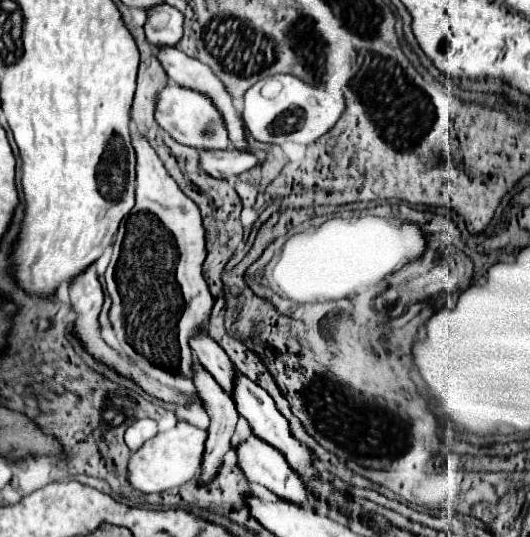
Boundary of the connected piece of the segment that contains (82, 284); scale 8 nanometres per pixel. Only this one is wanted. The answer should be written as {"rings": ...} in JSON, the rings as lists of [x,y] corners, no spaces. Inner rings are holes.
{"rings":[[[92,266],[92,268],[88,268],[88,272],[84,272],[84,276],[76,278],[76,280],[70,284],[70,304],[72,304],[72,312],[76,314],[74,328],[72,328],[72,336],[74,336],[76,340],[80,340],[80,342],[82,342],[84,350],[86,350],[86,352],[96,360],[96,362],[100,362],[102,366],[106,366],[106,368],[114,370],[116,374],[120,374],[120,376],[128,378],[130,382],[134,382],[140,390],[144,390],[144,392],[146,392],[148,396],[152,396],[152,398],[158,398],[158,400],[168,402],[168,404],[174,404],[174,406],[180,406],[180,404],[186,404],[186,406],[188,406],[188,404],[200,402],[196,394],[178,392],[176,388],[166,386],[166,384],[162,384],[162,382],[158,382],[158,380],[150,378],[150,376],[148,376],[144,370],[140,370],[134,362],[130,362],[128,358],[124,358],[120,352],[116,352],[114,348],[110,348],[110,346],[102,340],[102,336],[100,336],[100,324],[98,324],[98,314],[100,314],[100,310],[102,310],[102,302],[104,302],[102,286],[100,286],[100,282],[98,282],[96,268]]]}

